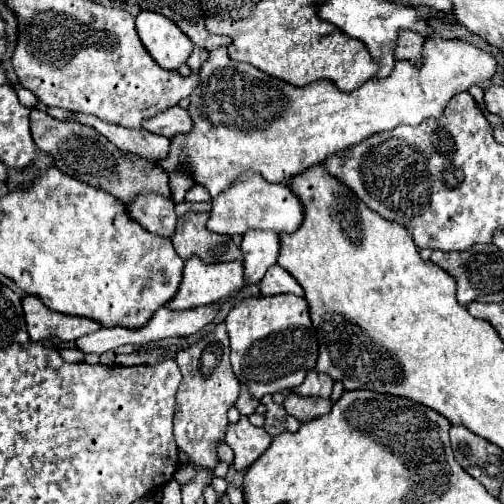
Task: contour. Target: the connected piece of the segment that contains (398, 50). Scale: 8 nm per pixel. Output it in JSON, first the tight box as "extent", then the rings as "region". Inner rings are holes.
{"extent":[395,29,427,67],"region":[[[399,29],[399,37],[397,37],[397,45],[395,45],[395,59],[405,59],[415,67],[423,65],[423,55],[421,55],[421,47],[427,39],[411,29]]]}

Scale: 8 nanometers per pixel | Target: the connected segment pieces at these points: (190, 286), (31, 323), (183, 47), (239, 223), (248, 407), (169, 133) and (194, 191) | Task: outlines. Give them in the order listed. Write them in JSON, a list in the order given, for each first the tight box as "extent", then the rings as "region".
[{"extent":[167,257,245,309],"region":[[[191,257],[185,261],[183,283],[179,293],[167,307],[171,309],[195,309],[207,303],[217,303],[233,291],[245,287],[243,263],[211,263],[205,265],[199,259]]]},{"extent":[23,295,101,341],"region":[[[35,295],[23,297],[23,313],[25,313],[29,337],[33,341],[45,341],[45,339],[53,339],[53,337],[59,337],[63,341],[75,341],[101,327],[99,323],[85,319],[85,317],[53,313]]]},{"extent":[137,11,193,71],"region":[[[141,11],[137,17],[137,35],[153,61],[167,71],[177,71],[193,51],[193,43],[187,35],[159,13]]]},{"extent":[207,171,303,235],"region":[[[247,171],[245,175],[239,175],[227,187],[227,191],[221,191],[211,201],[211,219],[207,221],[207,229],[221,235],[245,235],[251,229],[271,229],[275,233],[293,233],[299,229],[303,221],[303,207],[295,193],[285,183],[267,183],[261,175],[255,175]]]},{"extent":[235,385,259,417],"region":[[[241,385],[241,395],[239,395],[237,403],[235,403],[235,407],[239,409],[239,413],[245,415],[245,417],[249,417],[251,413],[255,413],[257,405],[259,405],[259,401],[255,397],[249,397],[249,389]]]},{"extent":[143,105,193,137],"region":[[[179,105],[169,107],[165,111],[159,111],[151,119],[143,121],[143,127],[147,131],[163,135],[163,137],[173,137],[173,135],[179,135],[179,133],[187,133],[187,131],[191,131],[191,125],[193,125],[191,117]]]},{"extent":[185,185,211,203],"region":[[[193,185],[193,187],[187,191],[185,201],[189,201],[189,203],[207,203],[207,201],[211,201],[211,197],[209,197],[209,191],[207,191],[205,187]]]}]

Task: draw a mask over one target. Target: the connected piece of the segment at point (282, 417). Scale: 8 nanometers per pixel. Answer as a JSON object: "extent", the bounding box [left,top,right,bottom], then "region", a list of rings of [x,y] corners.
{"extent":[261,395,301,437],"region":[[[269,395],[267,397],[263,397],[261,399],[261,403],[265,405],[265,431],[271,435],[271,437],[277,437],[279,433],[283,433],[283,431],[297,431],[299,427],[301,427],[301,423],[295,419],[295,417],[291,417],[285,409],[283,409],[283,405],[277,405]]]}

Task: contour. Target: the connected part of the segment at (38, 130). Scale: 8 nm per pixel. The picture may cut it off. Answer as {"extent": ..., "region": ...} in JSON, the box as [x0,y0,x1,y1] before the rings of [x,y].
{"extent":[31,109,171,203],"region":[[[33,109],[31,111],[31,133],[33,133],[37,147],[53,159],[55,167],[61,173],[73,179],[79,179],[91,187],[97,187],[101,191],[107,191],[123,203],[125,199],[133,199],[143,189],[171,197],[169,177],[161,167],[155,167],[151,161],[141,159],[139,155],[119,151],[115,145],[107,143],[107,139],[103,139],[99,131],[91,131],[91,127],[83,127],[75,121],[63,123],[63,121],[53,119],[49,113]]]}

